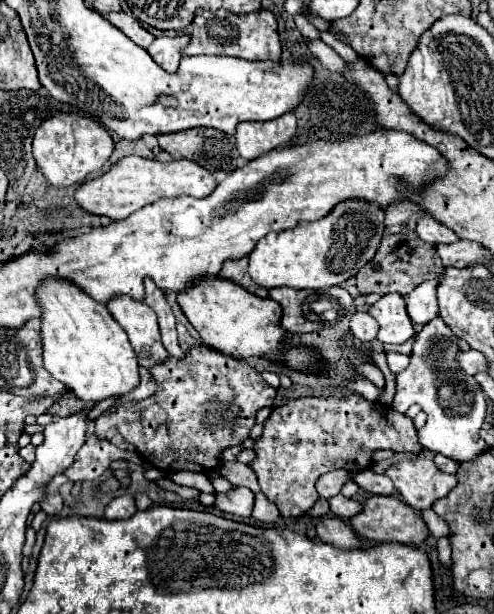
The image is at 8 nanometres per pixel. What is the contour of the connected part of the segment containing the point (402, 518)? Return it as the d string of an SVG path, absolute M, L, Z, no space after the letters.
M373 495L373 497L365 499L361 513L351 517L349 525L353 527L353 531L357 533L359 539L371 541L371 543L399 541L399 543L407 543L407 545L421 545L425 541L425 537L429 535L429 529L427 529L425 521L419 517L419 513L395 497Z

